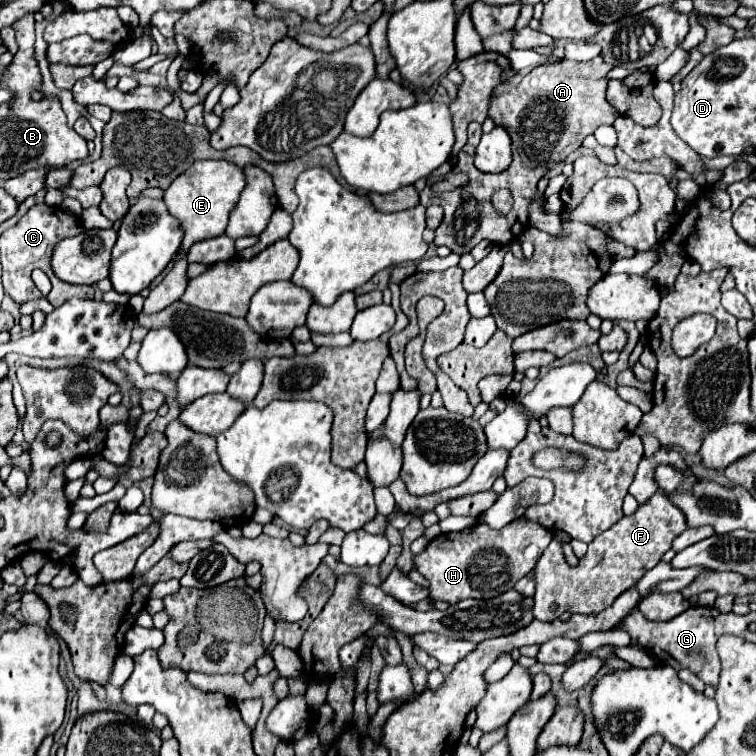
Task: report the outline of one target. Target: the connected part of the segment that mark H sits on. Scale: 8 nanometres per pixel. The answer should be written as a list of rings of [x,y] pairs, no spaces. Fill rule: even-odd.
[[[513,520],[507,526],[493,530],[485,522],[477,522],[463,532],[441,534],[415,556],[415,568],[429,580],[429,592],[435,600],[457,604],[465,598],[495,598],[515,586],[519,578],[529,574],[543,550],[549,546],[551,534],[547,528],[529,522]]]

